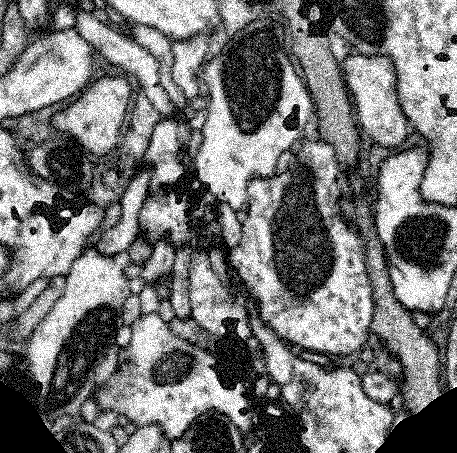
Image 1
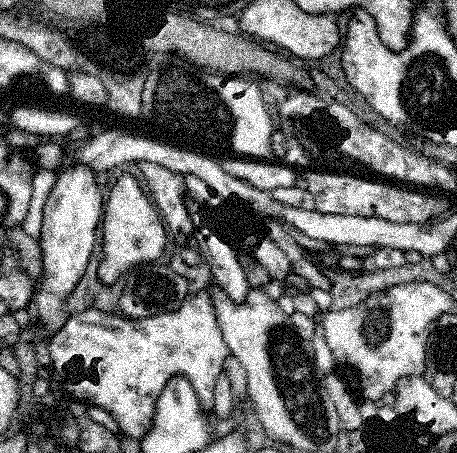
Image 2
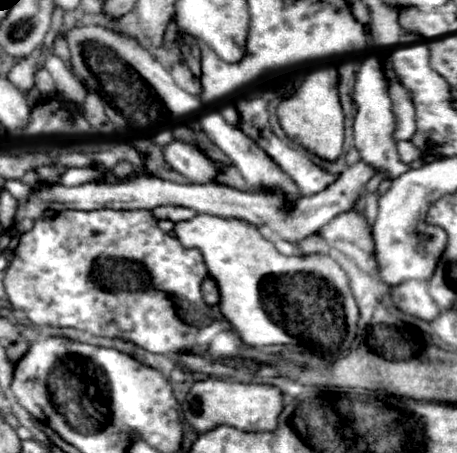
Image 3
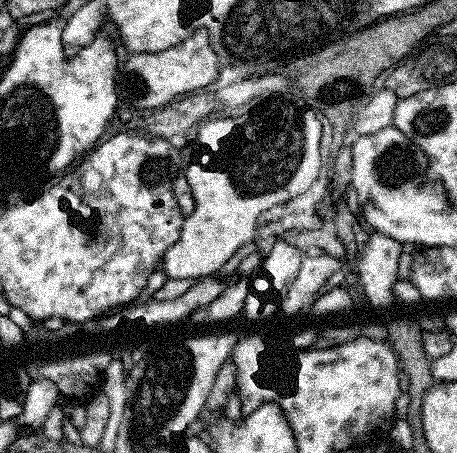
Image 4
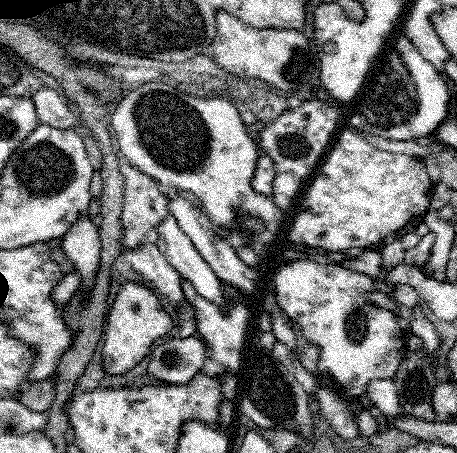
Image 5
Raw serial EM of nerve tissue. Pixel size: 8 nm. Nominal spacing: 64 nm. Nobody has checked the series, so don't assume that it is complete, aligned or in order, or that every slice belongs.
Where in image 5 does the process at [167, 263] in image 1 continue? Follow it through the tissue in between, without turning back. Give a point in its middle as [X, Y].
[222, 260]

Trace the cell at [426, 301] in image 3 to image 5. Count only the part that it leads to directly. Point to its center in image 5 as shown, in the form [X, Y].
[50, 109]

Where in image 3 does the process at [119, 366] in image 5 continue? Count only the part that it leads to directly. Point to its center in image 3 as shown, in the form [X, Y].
[315, 117]

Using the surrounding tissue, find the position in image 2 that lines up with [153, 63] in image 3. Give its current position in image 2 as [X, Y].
[258, 388]

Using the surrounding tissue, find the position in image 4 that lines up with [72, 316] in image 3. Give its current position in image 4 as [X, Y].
[40, 210]

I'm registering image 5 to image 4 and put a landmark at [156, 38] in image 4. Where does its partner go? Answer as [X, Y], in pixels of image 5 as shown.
[276, 23]

